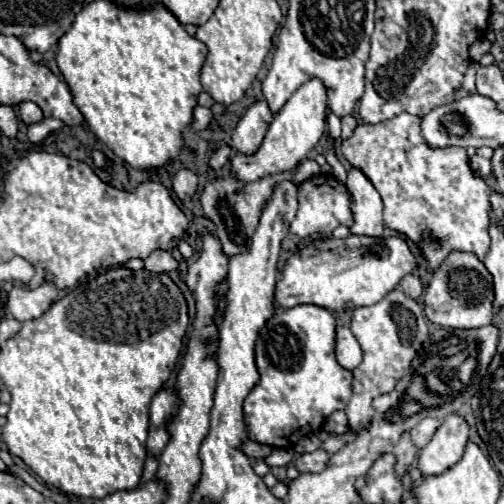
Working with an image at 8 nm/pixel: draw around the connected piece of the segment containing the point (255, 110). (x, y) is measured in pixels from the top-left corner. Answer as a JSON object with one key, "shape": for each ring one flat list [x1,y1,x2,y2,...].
{"shape":[[264,100,254,102,248,108,248,112,242,116,242,120,238,122,238,126,232,134,232,148,238,154,252,156,260,148,264,134,270,126,270,120,272,120,272,114,270,114,266,102]]}

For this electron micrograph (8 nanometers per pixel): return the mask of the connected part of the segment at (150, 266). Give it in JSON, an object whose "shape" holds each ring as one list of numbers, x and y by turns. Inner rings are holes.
{"shape":[[156,250,156,252,152,252,152,254,144,260,144,268,146,268,148,272,156,272,156,274,164,272,164,274,168,274,168,272,172,272,172,270,178,268,178,262,172,258,172,254,168,254,168,252,164,252,164,250]]}

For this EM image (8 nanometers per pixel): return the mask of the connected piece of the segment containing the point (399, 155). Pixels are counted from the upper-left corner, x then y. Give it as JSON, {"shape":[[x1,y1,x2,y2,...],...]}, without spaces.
{"shape":[[404,112,380,124,358,124,354,134,340,142,340,150,342,156,354,168,358,168,380,192,384,202,384,224,390,230,420,244,428,272,434,272,436,266,440,266,440,262,444,262,444,258,448,258,448,254,454,250,472,252,480,260,484,260,484,254,488,254,490,246,488,222,492,204,488,202,488,198,492,196,492,186,488,186,480,176,474,176,468,166,464,148,428,148,420,136,420,118]]}

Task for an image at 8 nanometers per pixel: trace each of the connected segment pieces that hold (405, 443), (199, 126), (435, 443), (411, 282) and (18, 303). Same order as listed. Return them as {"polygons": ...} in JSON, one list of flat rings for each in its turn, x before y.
{"polygons":[[[404,432,404,434,402,434,402,440,400,440,398,446,394,448,394,456,396,456,396,460,398,460,398,464,396,464,396,474,398,474,398,476,402,476,402,474,408,470,408,466,416,462,416,452,418,452,418,450,416,450,412,438,410,438,410,432]],[[196,106,196,108,194,108,194,122,192,122,194,130,204,130,204,128,208,128,210,122,212,122,212,118,214,118,214,114,212,114,210,108]],[[450,414,442,426,436,430,432,440,418,452,418,470,424,476,444,474,452,468,464,454,468,442,468,424,464,418]],[[414,274,404,276,398,286,404,290,404,294,408,294,408,296,414,298,414,300,418,300,418,298,422,296,422,282,420,282,420,278,414,276]],[[16,282,8,296,8,312,20,322,40,318,40,314,52,306,56,296,58,290,52,286,52,282,46,282,36,290,26,290,24,284]]]}

